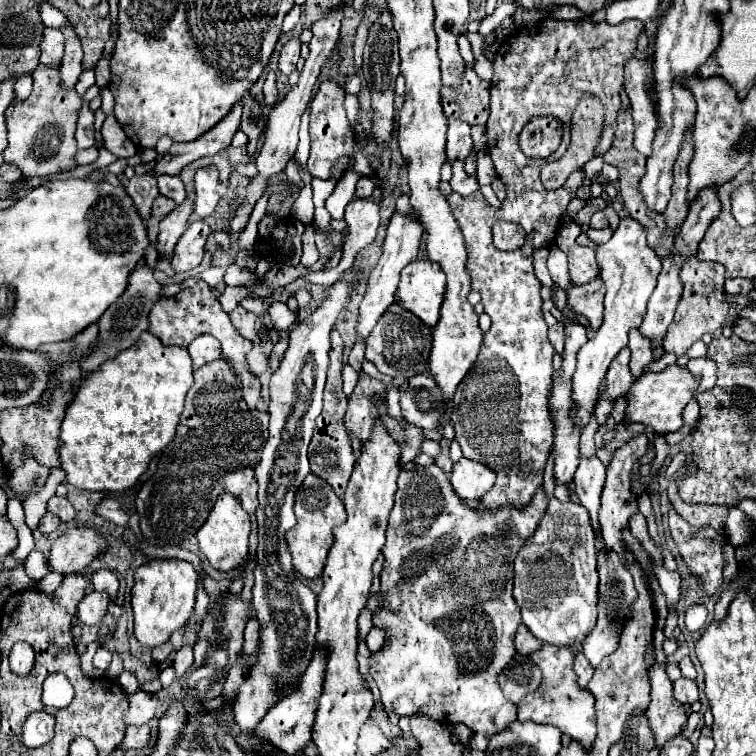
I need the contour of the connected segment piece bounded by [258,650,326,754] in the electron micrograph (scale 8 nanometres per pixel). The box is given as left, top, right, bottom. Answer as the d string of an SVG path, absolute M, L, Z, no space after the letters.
M316 650L316 656L312 658L308 672L304 672L304 676L300 680L300 686L292 694L284 696L284 700L280 700L280 704L276 704L276 708L270 708L268 714L262 718L262 722L258 724L260 738L268 740L270 744L274 744L276 748L280 748L286 754L296 754L296 750L302 750L310 742L314 712L316 712L316 704L318 704L320 692L322 692L324 670L326 670L326 654L322 650Z

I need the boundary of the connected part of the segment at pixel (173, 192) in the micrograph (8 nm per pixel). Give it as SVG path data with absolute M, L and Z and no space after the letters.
M160 176L158 178L158 188L160 188L160 194L162 196L168 196L172 200L176 200L178 204L184 202L186 198L186 190L184 190L184 182L180 180L180 176Z

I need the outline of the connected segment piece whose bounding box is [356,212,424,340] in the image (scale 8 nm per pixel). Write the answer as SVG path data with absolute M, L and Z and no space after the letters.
M394 212L390 224L388 224L388 234L384 240L384 254L378 260L376 268L370 272L368 276L368 288L364 294L364 300L360 302L360 318L358 318L358 326L356 326L356 334L366 340L370 336L370 332L374 330L376 322L380 320L380 316L390 310L392 302L394 302L394 292L398 288L398 280L400 280L400 272L406 264L410 264L412 260L416 260L418 248L420 248L420 240L422 240L424 230L420 228L420 222L416 220L416 212L412 212L412 220L408 220L408 216L400 216L398 212Z

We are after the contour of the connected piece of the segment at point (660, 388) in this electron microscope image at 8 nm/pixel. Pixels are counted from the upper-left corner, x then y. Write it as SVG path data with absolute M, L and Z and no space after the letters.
M678 364L668 366L662 372L648 372L634 380L634 384L628 388L628 406L626 406L626 418L624 424L636 422L650 426L654 434L670 434L682 428L682 410L692 400L694 388L698 388L698 376L690 374L688 368L680 368Z

